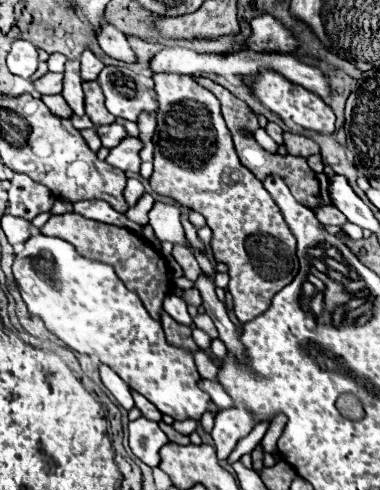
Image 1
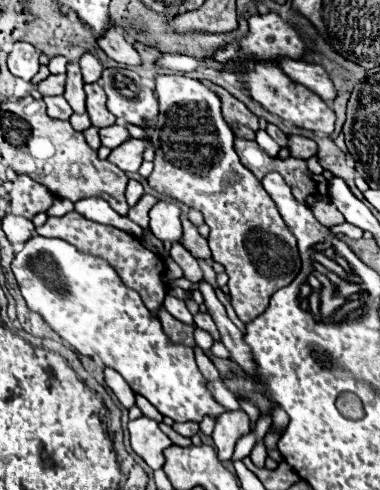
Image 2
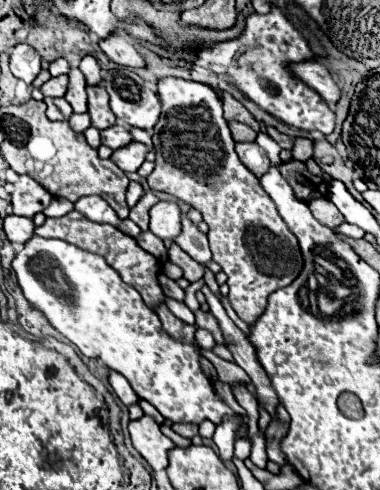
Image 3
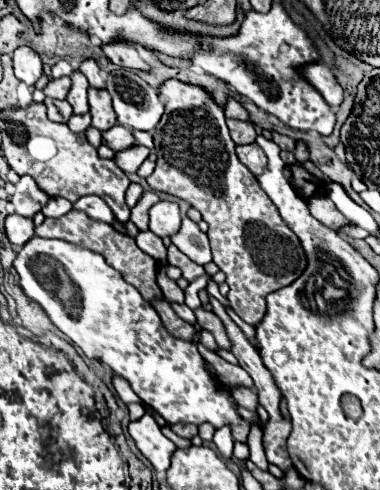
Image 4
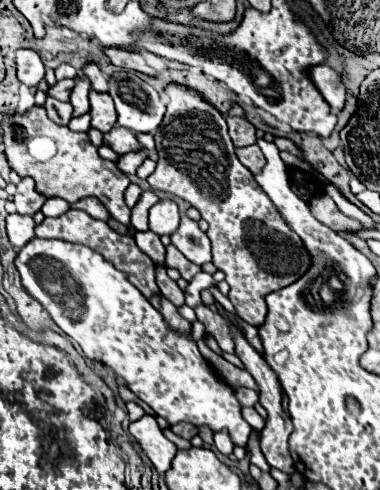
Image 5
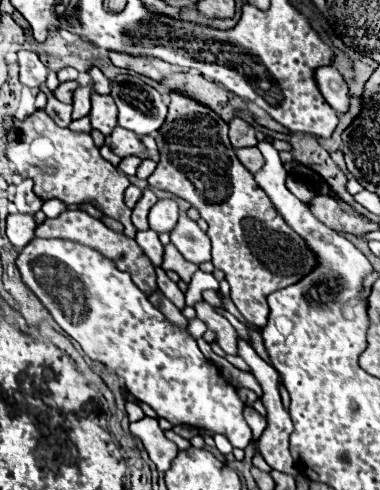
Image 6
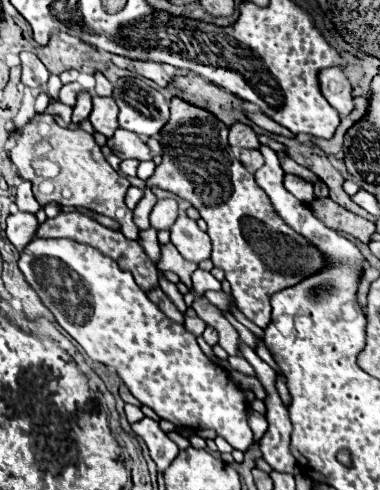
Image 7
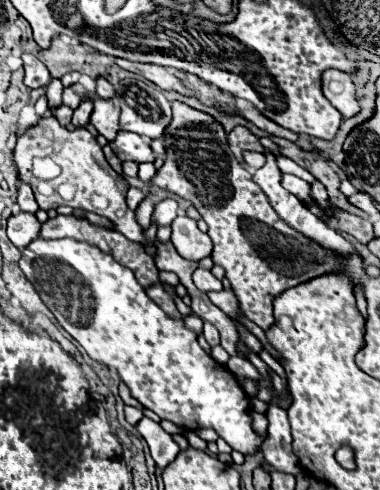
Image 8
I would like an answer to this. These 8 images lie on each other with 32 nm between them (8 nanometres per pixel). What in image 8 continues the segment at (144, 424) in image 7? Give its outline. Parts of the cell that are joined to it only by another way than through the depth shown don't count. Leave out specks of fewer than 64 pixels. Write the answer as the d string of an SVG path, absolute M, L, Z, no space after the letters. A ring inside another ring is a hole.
M142 418L138 424L136 424L136 430L142 434L142 438L148 442L148 448L152 452L152 458L156 462L158 468L166 468L174 458L176 454L180 452L178 444L172 440L172 436L168 432L162 430L162 426L150 418Z

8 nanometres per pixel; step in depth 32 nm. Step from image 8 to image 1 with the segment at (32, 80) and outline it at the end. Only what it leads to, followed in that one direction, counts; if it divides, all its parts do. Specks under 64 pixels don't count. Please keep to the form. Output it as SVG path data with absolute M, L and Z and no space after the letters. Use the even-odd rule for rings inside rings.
M16 40L8 54L8 70L20 78L30 78L38 68L38 50L26 42Z

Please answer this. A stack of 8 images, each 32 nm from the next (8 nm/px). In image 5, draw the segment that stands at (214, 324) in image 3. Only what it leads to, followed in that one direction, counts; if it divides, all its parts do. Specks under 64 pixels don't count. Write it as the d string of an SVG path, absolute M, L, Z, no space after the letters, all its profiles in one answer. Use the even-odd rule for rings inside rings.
M198 304L196 308L196 316L198 320L206 326L206 332L210 332L218 346L228 352L228 354L234 354L234 340L232 340L232 330L230 330L230 324L224 316L220 316L216 310L212 310L210 306L206 304Z

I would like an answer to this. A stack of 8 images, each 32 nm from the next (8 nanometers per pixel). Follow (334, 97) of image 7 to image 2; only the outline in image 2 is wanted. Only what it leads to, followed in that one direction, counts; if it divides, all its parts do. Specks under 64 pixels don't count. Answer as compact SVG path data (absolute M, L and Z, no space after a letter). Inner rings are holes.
M284 58L280 60L280 68L292 76L294 82L304 84L312 92L316 92L322 100L332 102L336 98L336 88L328 76L328 72L320 64L308 64L304 60L290 60Z

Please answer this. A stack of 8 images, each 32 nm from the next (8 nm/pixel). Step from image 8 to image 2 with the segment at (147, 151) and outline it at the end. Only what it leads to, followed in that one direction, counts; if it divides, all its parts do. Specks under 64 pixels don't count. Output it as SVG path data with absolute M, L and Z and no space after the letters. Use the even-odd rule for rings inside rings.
M112 124L108 128L102 128L100 130L100 138L102 138L102 144L108 146L108 148L116 148L120 144L124 144L124 140L130 140L130 134L126 130L126 126L122 124Z

